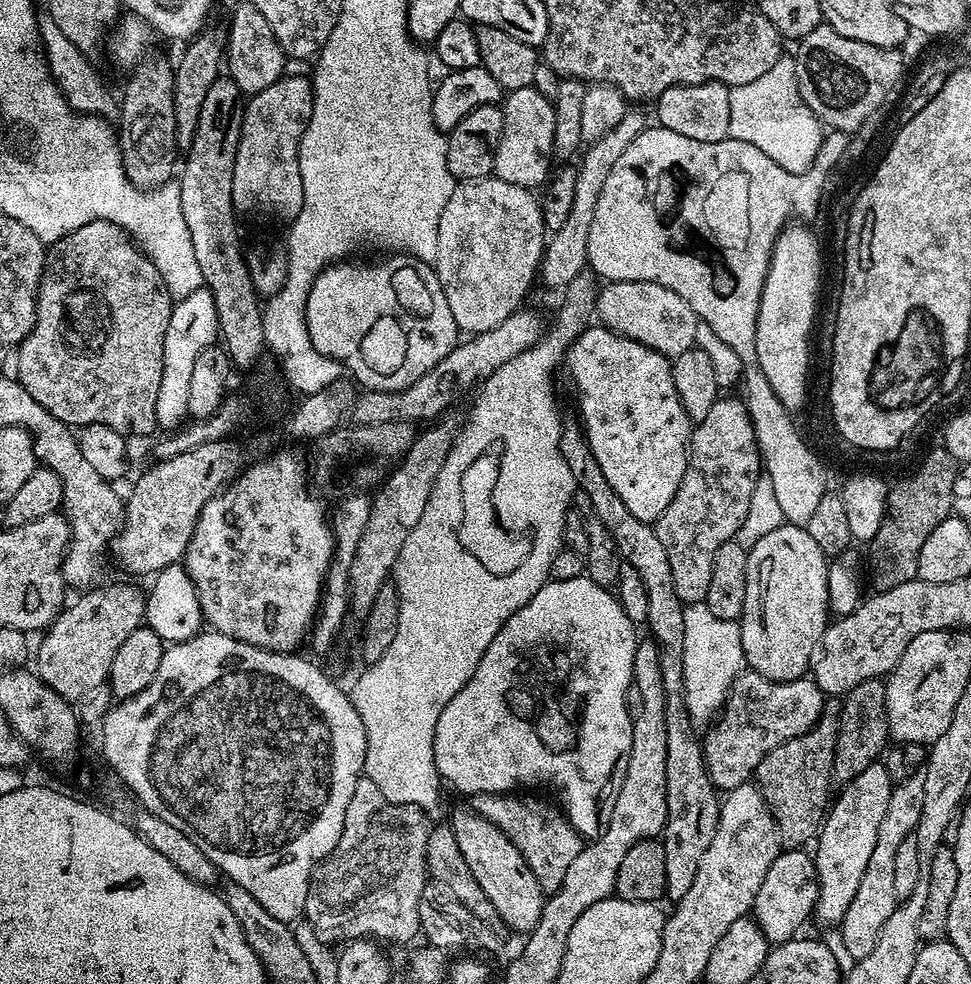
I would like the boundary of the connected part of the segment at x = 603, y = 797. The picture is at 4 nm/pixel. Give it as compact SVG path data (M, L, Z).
M582 575L582 576L579 576L579 577L578 577L578 578L566 578L566 579L565 579L565 580L553 580L553 579L549 579L549 581L548 581L548 583L546 583L546 584L544 584L544 585L543 585L543 586L542 586L542 590L538 590L538 594L534 594L534 598L530 598L530 602L526 602L526 606L522 606L522 610L518 610L518 611L517 611L517 612L515 612L515 613L514 613L514 614L510 614L510 618L509 618L509 619L508 619L508 621L506 621L506 623L504 623L504 625L503 625L503 626L502 626L502 630L498 630L498 634L494 634L494 642L490 642L490 646L486 646L486 654L482 654L482 662L478 662L478 670L474 670L474 674L473 674L473 675L472 675L472 677L471 677L471 678L470 678L470 682L466 682L466 686L462 686L462 690L458 690L458 694L454 694L454 698L450 698L450 702L446 702L446 710L442 710L442 714L438 714L438 726L437 726L437 727L436 727L436 729L435 729L435 730L434 730L434 762L435 762L435 763L436 763L436 769L437 769L437 770L438 770L438 774L439 774L439 775L440 775L440 778L441 778L441 781L443 781L443 783L444 783L444 784L445 784L445 785L448 785L448 784L453 784L453 786L454 786L454 787L456 787L456 788L457 788L457 790L458 790L458 791L460 791L460 792L468 792L468 793L467 793L467 794L479 794L479 793L482 793L482 792L495 792L495 793L497 793L497 794L512 794L512 793L515 793L515 792L516 792L516 791L517 791L517 789L519 789L519 788L516 788L516 787L518 787L518 786L519 786L519 784L525 784L525 786L526 786L526 787L528 787L528 788L525 788L525 789L528 789L528 790L532 790L532 789L535 789L535 788L532 788L532 787L534 787L534 786L535 786L535 784L541 784L541 786L542 786L542 787L544 787L544 788L549 788L549 790L550 790L550 791L552 791L552 792L557 792L557 794L558 794L558 795L560 795L560 800L561 800L561 801L560 801L560 800L559 800L559 803L560 803L560 804L561 804L561 805L562 805L562 811L563 811L563 813L564 813L564 815L565 815L565 816L567 816L567 817L568 817L568 820L569 820L569 822L570 822L570 823L572 823L572 824L573 824L573 826L575 826L575 827L576 827L576 830L577 830L577 832L579 832L579 833L580 833L580 835L581 835L581 837L584 837L584 838L595 838L595 837L597 837L597 836L599 836L599 835L600 835L600 833L601 833L601 832L603 832L603 831L604 831L604 827L605 827L605 826L607 826L607 824L608 824L608 823L609 823L609 822L610 822L610 814L614 814L614 802L618 802L618 790L622 790L622 782L623 782L623 781L624 781L624 779L625 779L625 778L626 778L626 766L627 766L627 765L628 765L628 759L629 759L629 758L630 758L630 742L631 742L631 741L632 741L632 721L633 721L633 719L634 719L634 716L633 716L633 713L632 713L632 712L631 712L631 711L630 711L630 708L629 708L629 712L628 712L628 700L627 700L627 696L628 696L628 692L629 692L629 696L630 696L630 689L631 689L631 688L632 688L632 687L633 687L633 683L632 683L632 667L633 667L633 666L634 666L634 650L635 650L635 649L636 649L636 646L637 646L637 643L638 643L638 635L637 635L637 636L636 636L636 632L638 632L638 628L637 628L637 625L635 625L635 624L632 624L632 623L631 623L631 622L630 622L630 618L626 618L626 610L622 610L622 606L621 606L621 605L620 605L620 602L619 602L619 600L617 600L617 598L616 598L616 594L615 594L615 591L612 591L612 590L609 590L609 589L608 589L608 588L607 588L607 587L604 587L604 586L602 586L602 585L598 585L598 584L597 584L597 582L594 582L594 581L592 581L592 580L591 580L591 578L589 578L589 577L588 577L588 575Z

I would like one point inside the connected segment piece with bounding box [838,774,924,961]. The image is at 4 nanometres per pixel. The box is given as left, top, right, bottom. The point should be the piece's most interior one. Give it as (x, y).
(874, 901)

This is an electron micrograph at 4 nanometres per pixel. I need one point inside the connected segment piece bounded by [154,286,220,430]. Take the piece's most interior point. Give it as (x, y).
(193, 327)

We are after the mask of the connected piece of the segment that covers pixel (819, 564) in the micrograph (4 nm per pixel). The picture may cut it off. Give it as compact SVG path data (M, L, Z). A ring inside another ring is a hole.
M787 522L782 526L778 526L778 530L773 530L770 534L766 534L766 538L761 538L760 541L754 542L754 546L748 549L748 566L751 571L748 573L748 581L746 582L746 606L742 610L738 623L740 637L742 638L742 650L744 651L744 662L751 671L762 674L767 680L777 680L778 682L799 680L809 671L810 665L819 649L822 634L830 623L830 609L828 595L826 594L828 562L829 557L825 556L822 550L818 550L818 542L814 542L814 538L810 538L807 527Z

